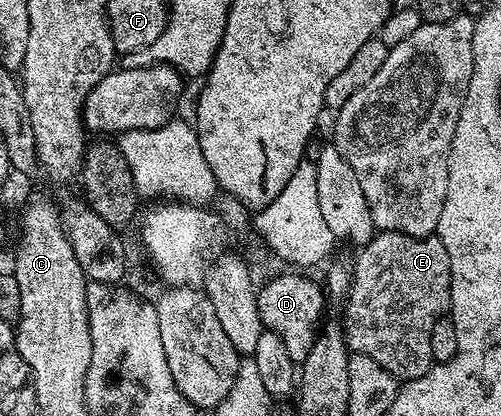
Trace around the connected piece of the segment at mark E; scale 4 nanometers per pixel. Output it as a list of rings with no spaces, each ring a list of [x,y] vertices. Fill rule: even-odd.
[[[382,230],[374,233],[373,239],[356,253],[357,263],[351,266],[353,283],[343,306],[345,343],[352,353],[371,356],[375,364],[383,364],[398,380],[423,376],[435,365],[431,356],[431,328],[451,310],[451,260],[447,248],[436,236],[412,238],[397,230]]]

